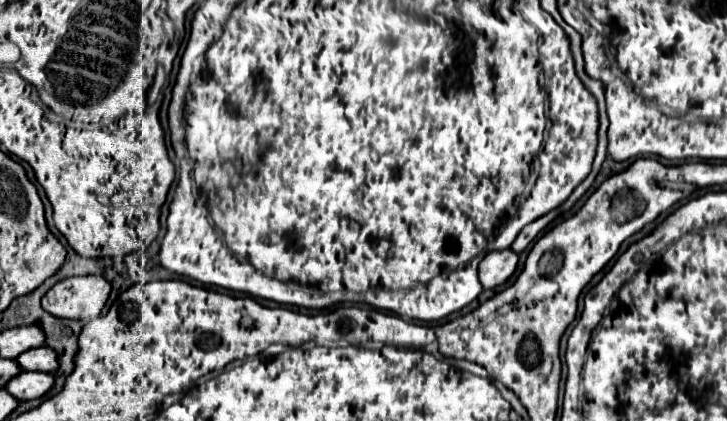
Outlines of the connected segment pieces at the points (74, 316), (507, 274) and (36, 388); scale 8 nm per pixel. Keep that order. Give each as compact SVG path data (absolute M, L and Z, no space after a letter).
M75 276L55 284L43 298L43 308L69 320L93 320L101 314L111 294L111 284L103 276Z
M513 250L489 252L479 264L481 286L487 290L487 288L495 288L495 286L505 284L511 278L511 274L515 272L517 260L519 260L519 256Z
M21 372L9 384L5 390L13 394L17 400L35 400L45 396L55 384L55 376L47 372Z

